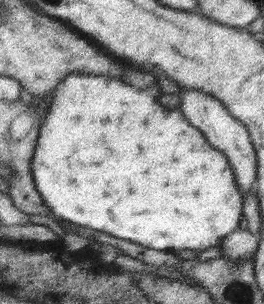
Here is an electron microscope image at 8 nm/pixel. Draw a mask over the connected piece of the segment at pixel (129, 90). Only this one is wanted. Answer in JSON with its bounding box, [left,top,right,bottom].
[31,72,243,253]

